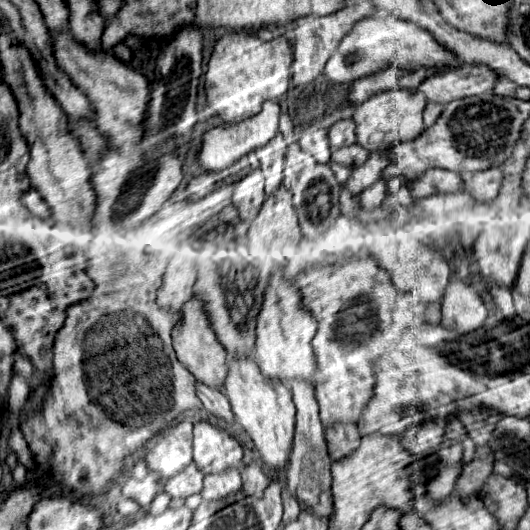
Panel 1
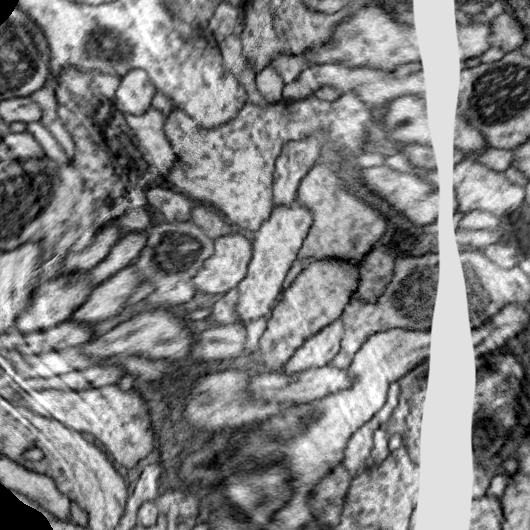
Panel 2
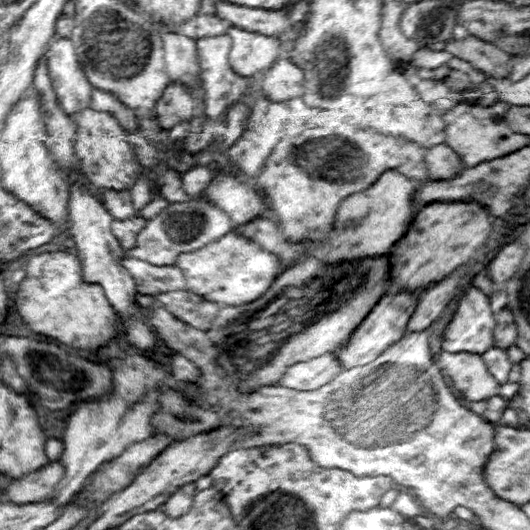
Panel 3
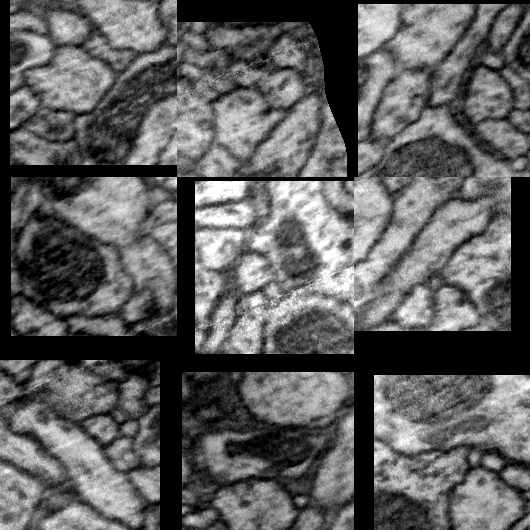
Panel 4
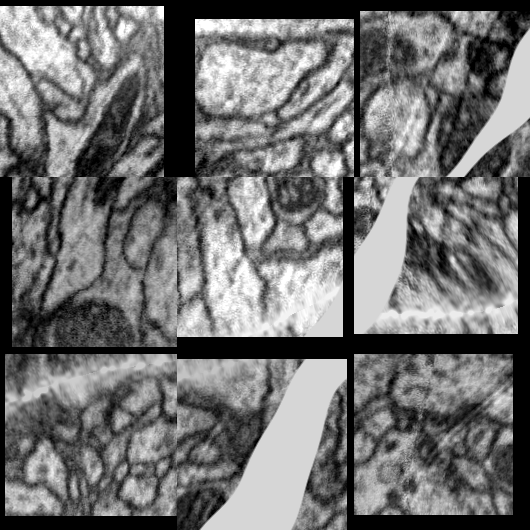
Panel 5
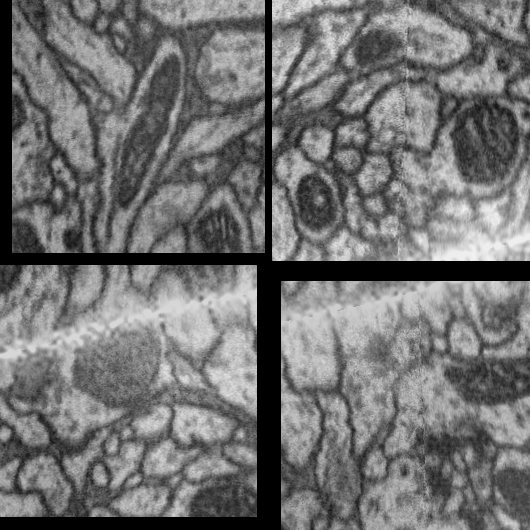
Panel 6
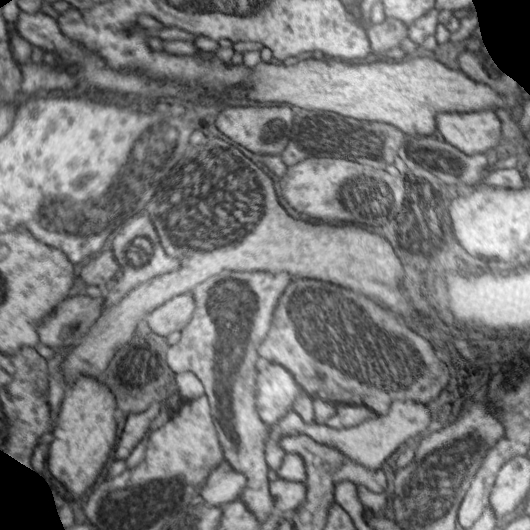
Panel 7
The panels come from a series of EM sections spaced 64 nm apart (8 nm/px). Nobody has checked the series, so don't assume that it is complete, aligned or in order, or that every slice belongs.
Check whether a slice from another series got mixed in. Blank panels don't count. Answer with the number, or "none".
7

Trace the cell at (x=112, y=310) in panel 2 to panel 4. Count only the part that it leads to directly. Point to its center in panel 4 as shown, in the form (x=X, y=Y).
(x=122, y=452)

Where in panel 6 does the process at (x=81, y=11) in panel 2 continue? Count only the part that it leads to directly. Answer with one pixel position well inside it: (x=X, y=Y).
(x=434, y=400)

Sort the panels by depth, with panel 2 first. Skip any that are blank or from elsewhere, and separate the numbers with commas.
2, 5, 6, 1, 3, 4

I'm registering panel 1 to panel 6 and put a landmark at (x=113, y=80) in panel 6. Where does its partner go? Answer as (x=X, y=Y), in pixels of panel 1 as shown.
(x=114, y=97)

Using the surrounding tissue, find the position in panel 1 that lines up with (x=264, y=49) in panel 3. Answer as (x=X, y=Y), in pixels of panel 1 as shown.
(x=493, y=283)

